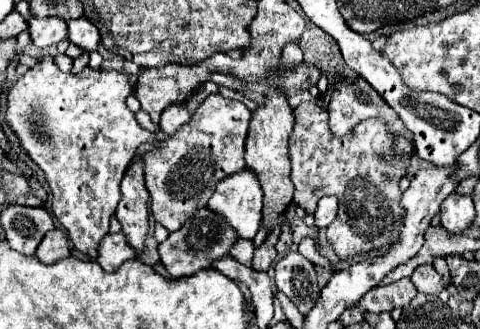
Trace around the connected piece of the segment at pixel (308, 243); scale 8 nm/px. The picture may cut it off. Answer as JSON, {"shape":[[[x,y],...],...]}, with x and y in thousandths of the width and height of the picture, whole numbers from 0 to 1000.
{"shape":[[[642,720],[633,723],[621,748],[621,766],[658,809],[673,812],[688,827],[694,824],[694,818],[690,815],[690,802],[685,802],[685,793],[663,772],[656,751],[656,733],[652,726]]]}

